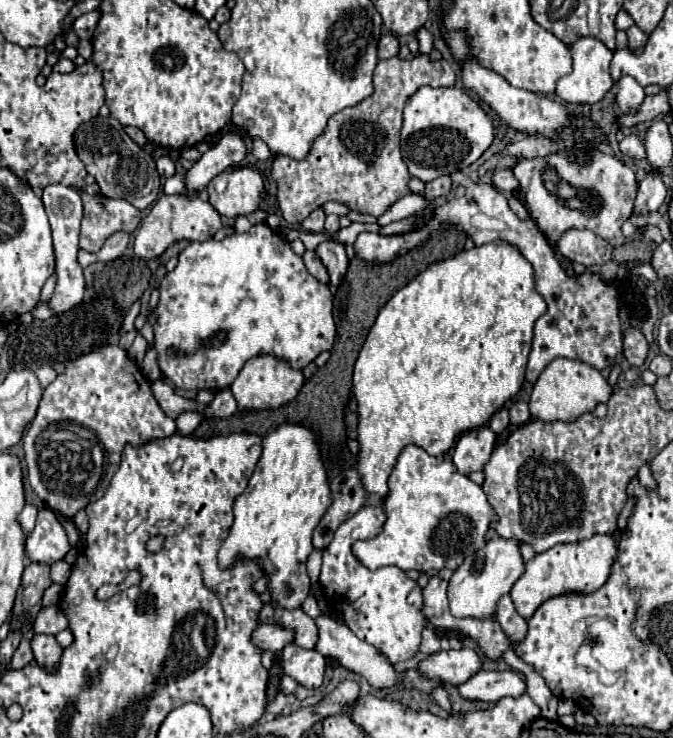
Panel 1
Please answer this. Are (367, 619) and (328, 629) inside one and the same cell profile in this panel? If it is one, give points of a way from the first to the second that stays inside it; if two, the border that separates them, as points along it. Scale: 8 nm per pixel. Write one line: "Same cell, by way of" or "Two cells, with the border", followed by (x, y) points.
Two cells, with the border (343, 622), (354, 632), (358, 639), (374, 646), (384, 655), (386, 661), (396, 666)

